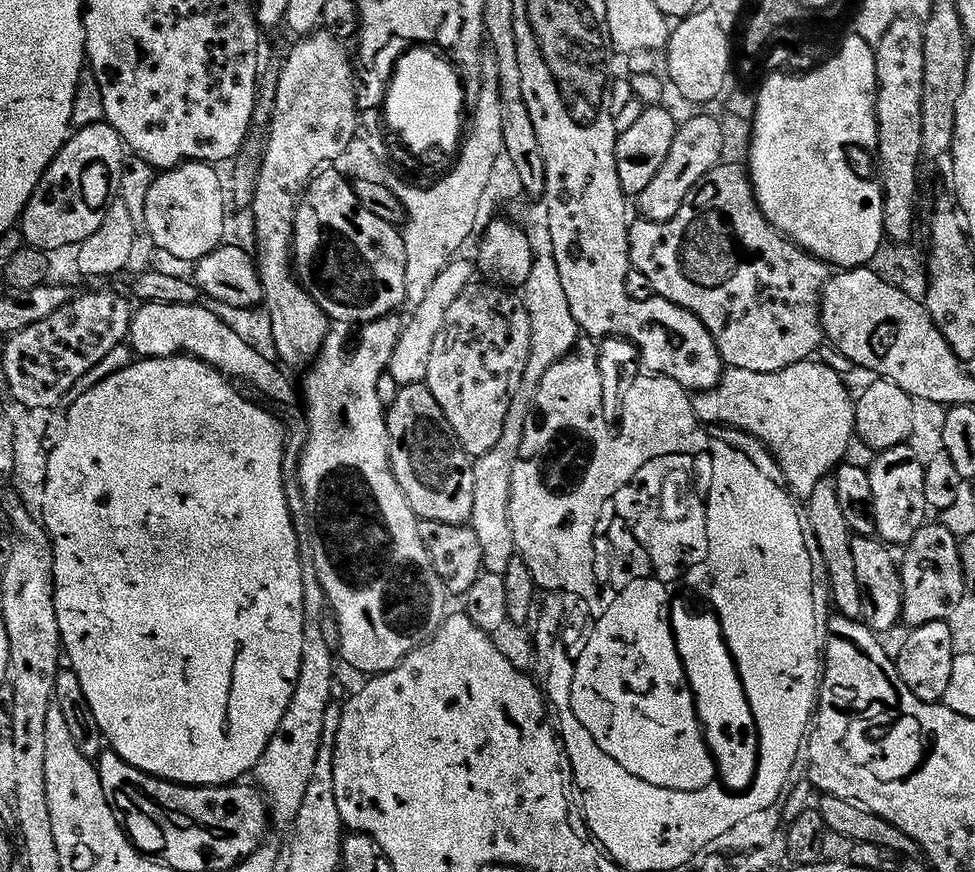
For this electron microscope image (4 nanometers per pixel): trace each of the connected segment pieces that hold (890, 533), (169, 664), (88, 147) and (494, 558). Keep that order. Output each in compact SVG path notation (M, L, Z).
M907 443L898 445L896 448L881 451L876 457L876 461L868 469L870 478L870 490L872 491L872 505L876 515L876 531L879 539L883 540L889 546L907 546L911 544L913 538L918 534L918 530L923 528L926 523L926 517L930 509L926 500L926 472L925 461L914 449Z
M167 356L165 360L146 360L133 362L128 367L106 378L99 388L88 390L85 400L80 400L77 408L72 408L72 424L68 440L62 446L62 454L52 459L52 475L47 479L47 505L42 509L43 527L52 541L52 561L54 562L54 606L58 614L58 630L60 643L66 653L66 660L72 663L72 672L80 683L80 692L96 719L102 735L108 739L107 747L117 752L130 766L143 772L149 772L160 780L169 780L172 784L188 784L191 788L219 788L222 784L235 784L243 781L244 776L255 769L257 762L274 738L274 734L282 726L282 718L286 718L286 710L300 684L302 670L302 646L304 645L304 587L302 586L302 566L299 560L298 538L292 521L294 509L288 505L288 496L284 493L284 432L280 424L264 408L259 408L252 400L247 400L241 389L228 377L217 372L201 360L193 356Z
M86 124L73 131L24 207L25 245L55 254L59 248L72 250L90 238L106 222L108 208L117 199L125 159L126 145L111 124Z
M540 254L535 257L530 278L526 279L522 287L522 299L524 305L528 307L532 327L530 362L526 362L526 374L522 378L522 386L518 386L518 394L514 394L514 402L510 402L510 414L506 414L506 426L502 430L502 438L498 438L490 454L475 457L474 510L469 520L469 525L478 535L478 542L481 543L485 571L500 575L504 575L507 566L517 553L510 526L512 479L514 466L520 460L526 422L534 416L538 386L542 386L542 378L546 378L548 371L577 347L576 339L581 339L582 336L578 322L570 310L570 302L566 302L566 294L562 290L562 278L558 278L558 266L551 254L544 256Z

